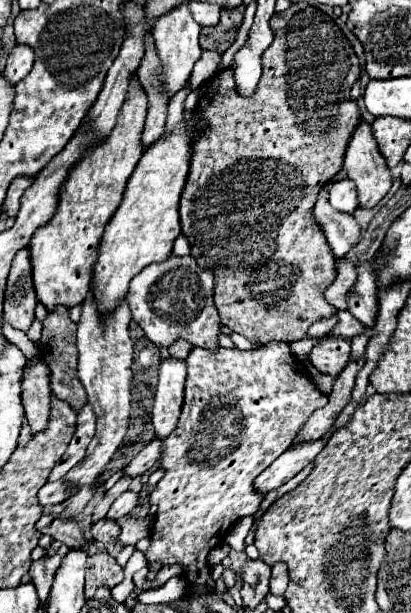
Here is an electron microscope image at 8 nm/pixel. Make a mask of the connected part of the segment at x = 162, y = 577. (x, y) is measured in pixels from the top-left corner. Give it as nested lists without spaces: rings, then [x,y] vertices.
[[[179,564],[165,566],[158,571],[156,578],[153,580],[153,585],[150,589],[156,589],[163,586],[171,577],[179,575],[181,573],[182,568],[180,568]]]

